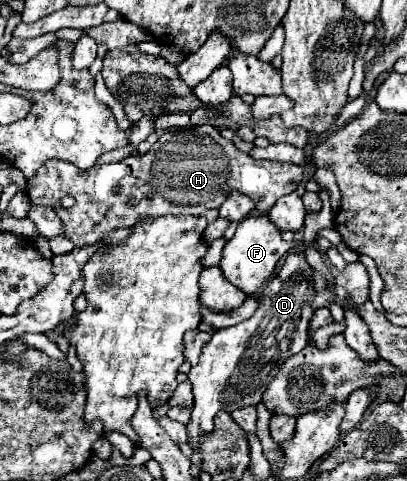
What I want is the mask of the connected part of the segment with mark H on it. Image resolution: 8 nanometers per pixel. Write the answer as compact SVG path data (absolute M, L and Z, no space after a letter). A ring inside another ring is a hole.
M203 124L203 126L193 126L193 128L187 128L187 130L167 130L167 132L163 132L163 134L159 136L159 140L151 146L151 150L149 150L147 154L127 156L123 162L115 162L115 164L93 166L93 168L87 170L87 172L75 168L71 162L63 162L63 160L47 160L47 164L43 164L43 168L39 168L39 172L37 172L33 178L27 180L25 192L33 205L41 204L52 205L55 207L56 213L59 215L59 218L61 218L61 222L63 222L63 232L67 234L67 238L69 238L75 246L89 246L89 244L101 242L111 230L117 230L117 228L131 228L137 220L153 220L153 218L157 218L157 216L169 216L169 214L173 214L173 216L185 216L185 214L189 214L189 216L205 216L205 212L207 212L209 208L219 208L219 206L229 198L229 194L231 194L233 190L237 190L239 194L247 194L247 196L255 202L255 208L257 208L257 210L269 212L271 206L273 206L281 196L291 194L291 192L297 188L297 184L299 184L301 180L303 180L303 170L301 170L301 166L289 164L289 162L255 160L255 158L251 158L249 154L241 152L231 140L225 140L225 138L217 132L217 128L213 128L213 126L209 126L209 124ZM65 196L75 198L75 206L71 206L71 208L61 208L60 201L61 198L65 198Z

